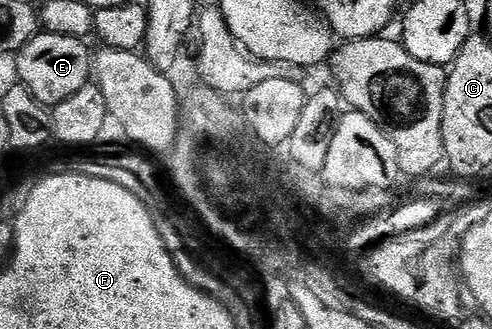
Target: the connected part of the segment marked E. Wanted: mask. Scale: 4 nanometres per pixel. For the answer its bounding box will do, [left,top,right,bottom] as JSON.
[17,31,92,106]

